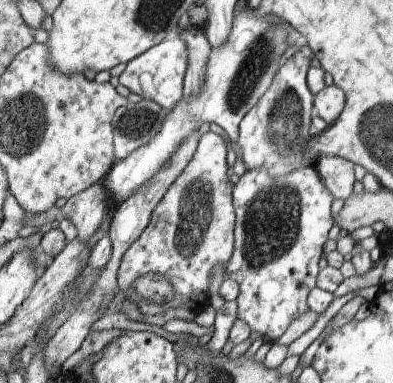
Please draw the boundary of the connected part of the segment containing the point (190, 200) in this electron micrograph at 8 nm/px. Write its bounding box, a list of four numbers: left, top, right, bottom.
[117,131,235,315]

